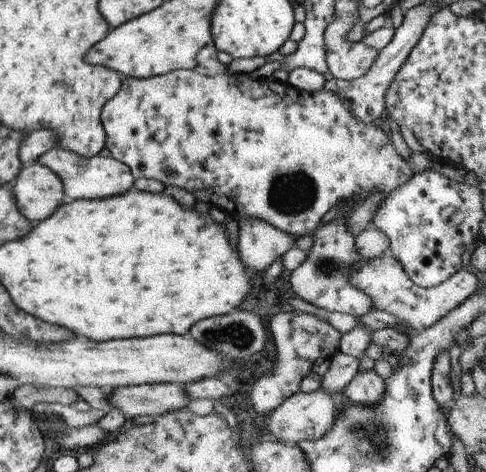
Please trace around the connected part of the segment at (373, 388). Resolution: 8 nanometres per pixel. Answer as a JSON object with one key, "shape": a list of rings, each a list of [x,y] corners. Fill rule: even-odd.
{"shape":[[[375,370],[361,372],[346,385],[344,393],[352,401],[361,407],[373,407],[384,398],[386,394],[384,380]]]}

